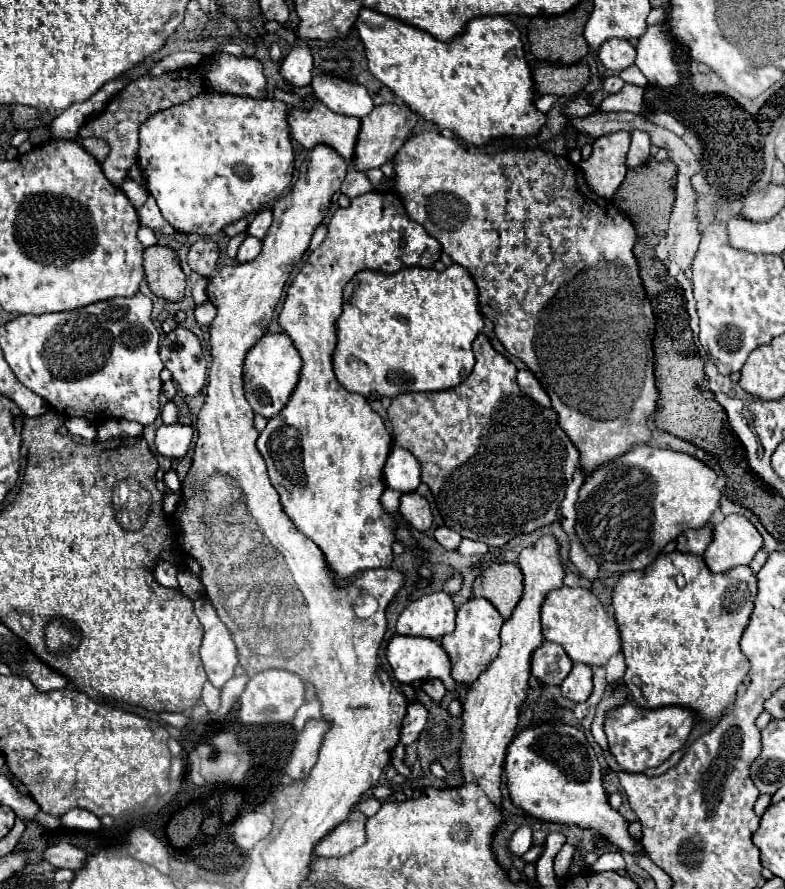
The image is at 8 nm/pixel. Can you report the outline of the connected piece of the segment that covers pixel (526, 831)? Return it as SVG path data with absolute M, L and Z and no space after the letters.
M529 826L520 827L512 836L508 848L516 856L521 857L532 847L532 830Z

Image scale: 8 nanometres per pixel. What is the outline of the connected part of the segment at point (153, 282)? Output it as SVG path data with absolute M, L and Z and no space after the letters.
M152 245L144 251L144 271L150 291L166 301L182 301L186 275L172 247Z

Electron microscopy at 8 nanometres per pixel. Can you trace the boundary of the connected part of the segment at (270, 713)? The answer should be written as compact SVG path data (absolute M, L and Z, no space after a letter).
M266 669L252 675L240 695L238 719L242 725L272 725L272 723L292 723L298 707L306 701L306 685L300 675L284 669Z

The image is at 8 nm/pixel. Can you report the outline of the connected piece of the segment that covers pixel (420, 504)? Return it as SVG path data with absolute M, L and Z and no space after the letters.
M416 491L404 493L400 497L400 513L418 531L426 531L432 525L432 513L430 513L428 501Z

